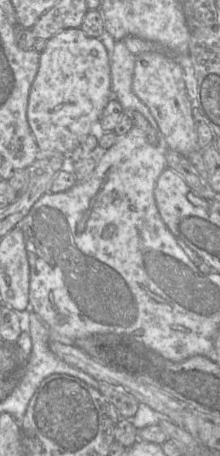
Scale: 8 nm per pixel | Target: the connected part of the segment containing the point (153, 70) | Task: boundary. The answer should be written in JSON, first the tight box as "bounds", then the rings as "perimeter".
{"bounds":[132,51,200,157],"perimeter":[[[158,51],[136,55],[132,90],[148,107],[170,150],[185,157],[193,151],[200,150],[183,70],[173,58]]]}

